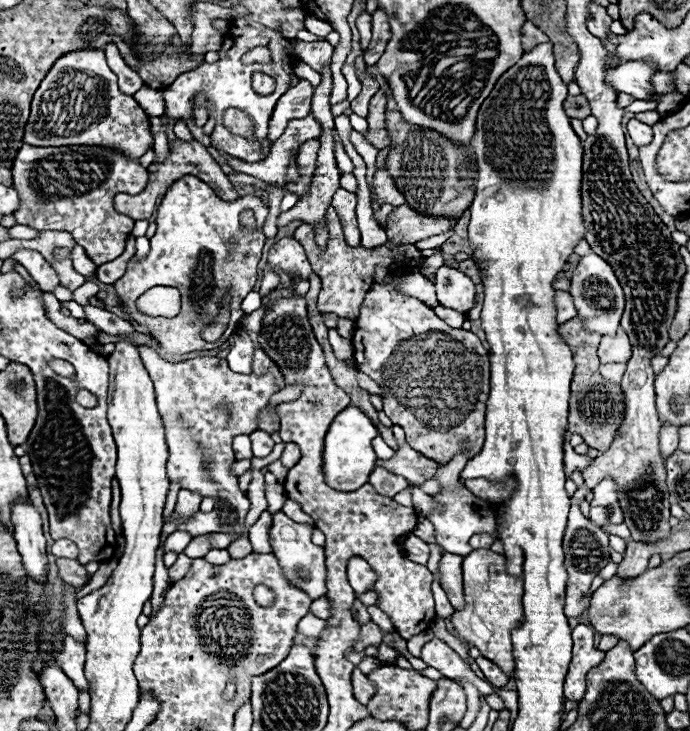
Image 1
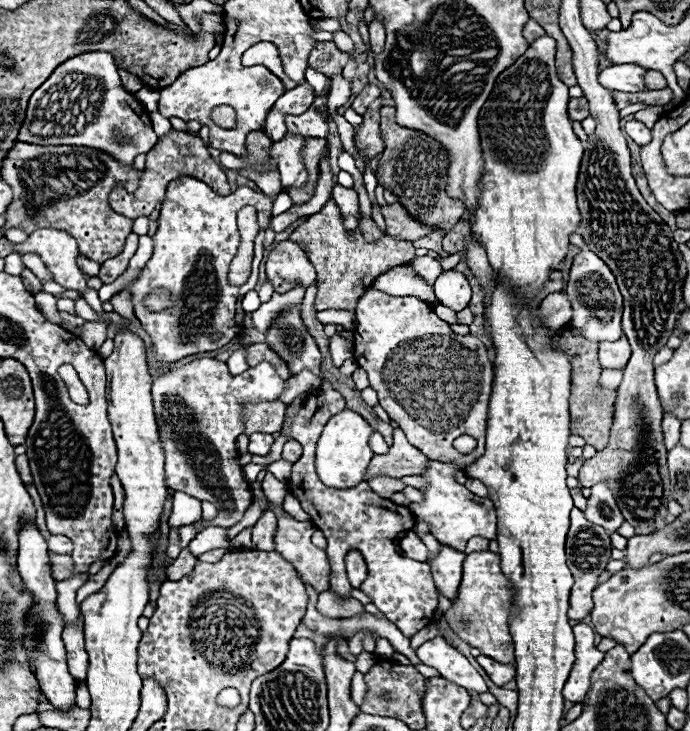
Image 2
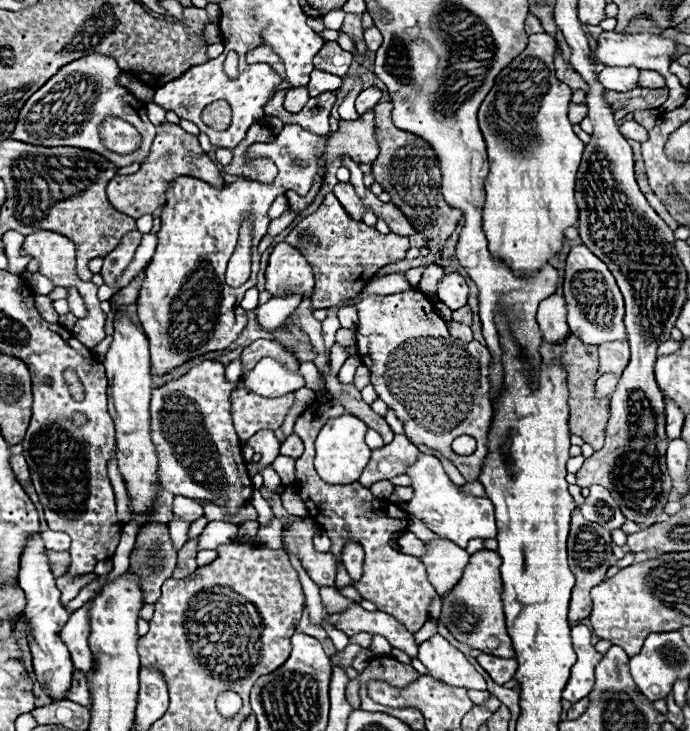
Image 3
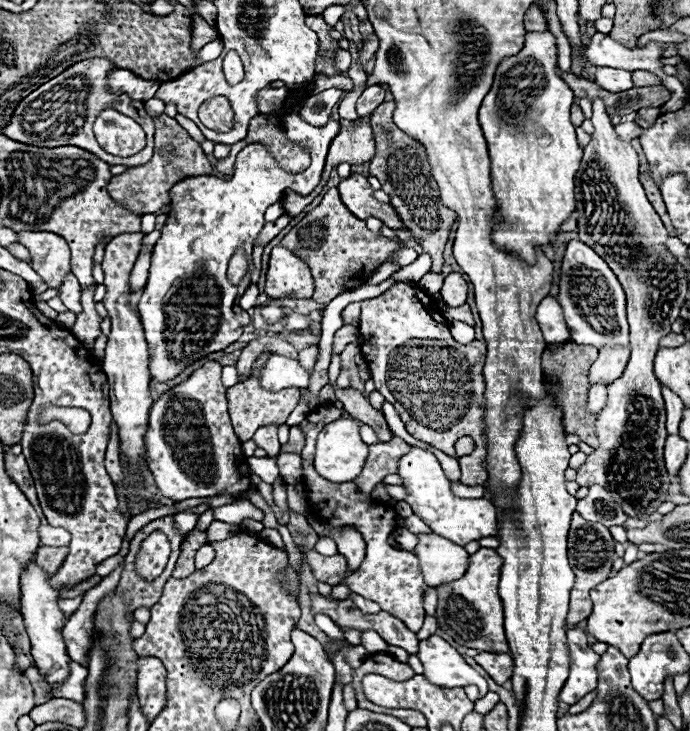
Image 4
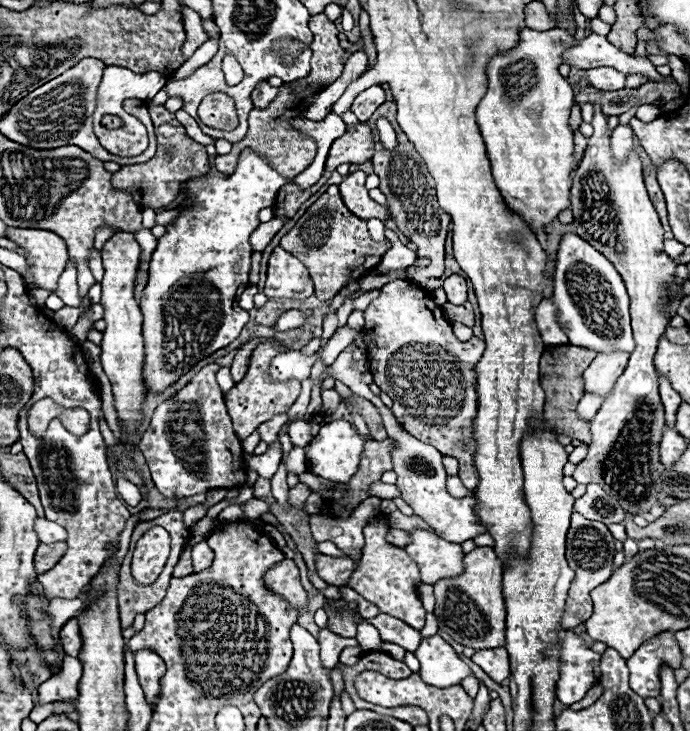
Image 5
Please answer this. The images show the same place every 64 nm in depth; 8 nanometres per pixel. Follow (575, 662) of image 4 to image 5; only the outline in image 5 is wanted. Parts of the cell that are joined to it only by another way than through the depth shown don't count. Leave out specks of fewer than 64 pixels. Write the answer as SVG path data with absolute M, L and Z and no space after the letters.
M560 632L562 642L562 678L556 688L556 696L562 704L574 704L586 696L586 692L596 686L600 678L598 662L600 654L592 652L584 640L572 632Z

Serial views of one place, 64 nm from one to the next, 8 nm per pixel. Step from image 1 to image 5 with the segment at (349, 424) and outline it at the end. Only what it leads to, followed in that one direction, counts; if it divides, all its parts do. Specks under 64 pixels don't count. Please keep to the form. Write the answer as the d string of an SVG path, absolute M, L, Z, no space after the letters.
M334 420L320 428L318 436L310 444L306 462L308 462L308 468L320 478L326 478L330 482L348 482L358 470L362 450L364 450L364 440L356 432L356 428L348 420Z

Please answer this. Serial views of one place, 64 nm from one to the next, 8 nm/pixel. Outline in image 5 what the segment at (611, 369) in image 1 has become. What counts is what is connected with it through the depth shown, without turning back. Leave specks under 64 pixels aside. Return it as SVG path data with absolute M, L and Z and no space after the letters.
M588 392L588 394L584 394L584 398L582 398L582 400L580 400L580 404L578 404L578 414L580 414L582 418L592 420L592 418L594 418L594 414L600 410L602 402L604 402L604 398L602 398L602 396Z

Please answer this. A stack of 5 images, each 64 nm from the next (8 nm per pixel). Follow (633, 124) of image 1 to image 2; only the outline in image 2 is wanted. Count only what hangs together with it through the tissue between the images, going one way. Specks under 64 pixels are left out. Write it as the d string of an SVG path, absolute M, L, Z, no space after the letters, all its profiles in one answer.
M638 120L626 122L624 130L626 130L626 134L628 134L636 144L640 144L640 146L644 146L644 144L648 144L648 142L652 140L650 128L646 128L646 126L644 126L642 122L638 122Z

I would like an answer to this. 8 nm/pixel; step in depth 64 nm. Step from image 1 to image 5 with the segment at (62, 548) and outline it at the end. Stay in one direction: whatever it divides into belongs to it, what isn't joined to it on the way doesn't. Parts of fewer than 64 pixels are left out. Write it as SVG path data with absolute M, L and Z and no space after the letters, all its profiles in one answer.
M46 518L36 520L36 534L42 544L56 544L56 542L68 540L68 532L62 526L58 526Z

